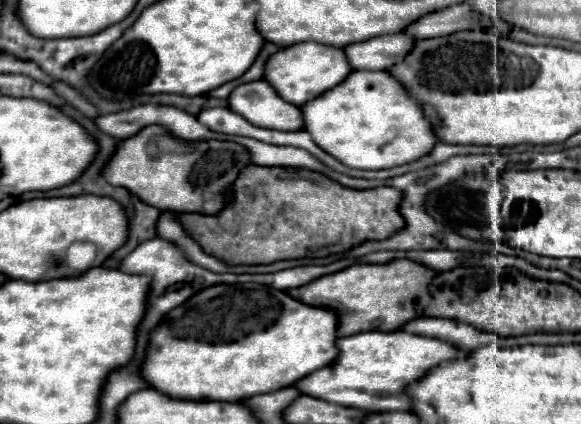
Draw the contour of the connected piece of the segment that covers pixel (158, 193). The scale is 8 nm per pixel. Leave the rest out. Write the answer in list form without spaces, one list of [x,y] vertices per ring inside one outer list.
[[[148,126],[120,142],[104,168],[104,178],[114,186],[128,188],[142,202],[162,212],[218,214],[232,200],[230,188],[234,180],[250,164],[250,152],[236,142],[182,142],[170,136],[164,126]]]

